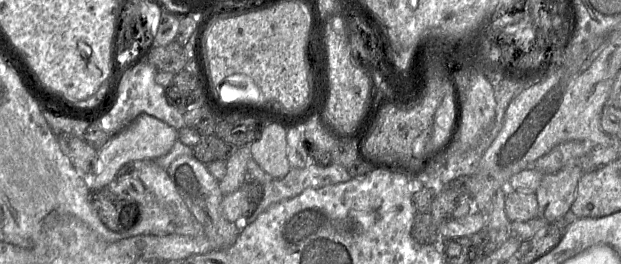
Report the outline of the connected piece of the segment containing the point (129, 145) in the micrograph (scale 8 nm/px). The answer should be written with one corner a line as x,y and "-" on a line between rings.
146,113
140,114
128,126
111,136
109,142
100,150
99,171
90,178
90,190
96,191
109,187
125,169
143,160
157,160
166,155
178,139
178,130
167,123

